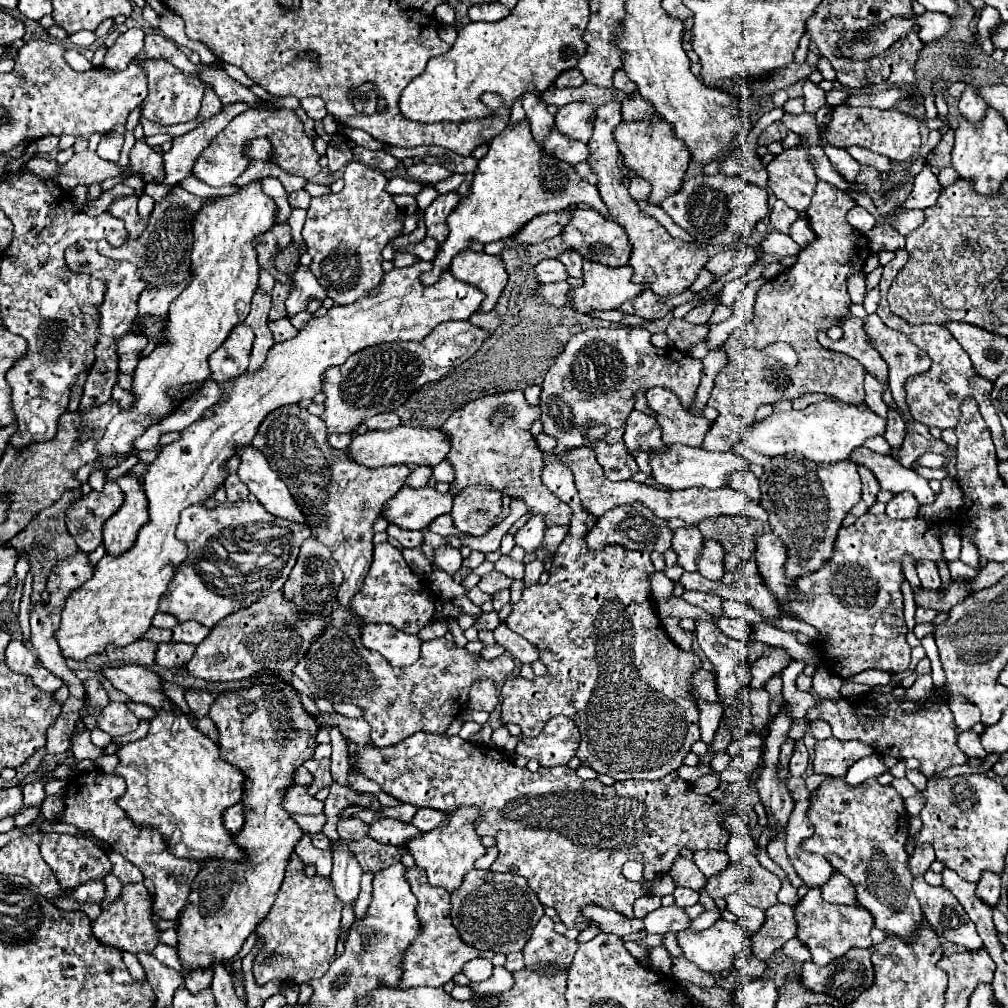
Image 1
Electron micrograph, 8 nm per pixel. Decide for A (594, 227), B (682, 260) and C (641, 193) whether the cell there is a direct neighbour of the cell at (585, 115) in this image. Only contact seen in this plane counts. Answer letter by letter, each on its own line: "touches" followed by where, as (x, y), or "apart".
A: apart
B: touches (592, 125)
C: apart

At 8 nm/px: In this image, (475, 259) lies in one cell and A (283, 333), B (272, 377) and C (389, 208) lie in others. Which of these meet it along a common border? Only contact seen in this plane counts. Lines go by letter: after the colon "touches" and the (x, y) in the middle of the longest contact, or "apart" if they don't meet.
A: apart
B: touches (469, 285)
C: apart

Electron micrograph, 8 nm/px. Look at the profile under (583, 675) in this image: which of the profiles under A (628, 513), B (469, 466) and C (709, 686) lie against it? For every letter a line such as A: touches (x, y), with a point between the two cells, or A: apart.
A: touches (609, 545)
B: touches (553, 492)
C: touches (691, 685)

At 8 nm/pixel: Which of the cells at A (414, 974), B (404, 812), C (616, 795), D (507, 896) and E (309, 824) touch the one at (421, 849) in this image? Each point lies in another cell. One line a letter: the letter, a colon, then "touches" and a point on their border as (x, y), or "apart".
A: touches (431, 884)
B: apart
C: touches (475, 820)
D: touches (462, 880)
E: apart

